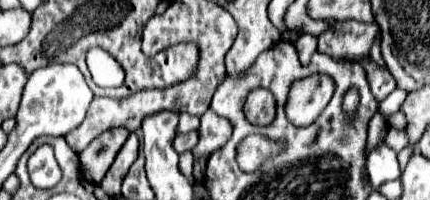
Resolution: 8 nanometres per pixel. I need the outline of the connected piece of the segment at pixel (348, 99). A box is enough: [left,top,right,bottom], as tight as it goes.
[343,89,359,117]

